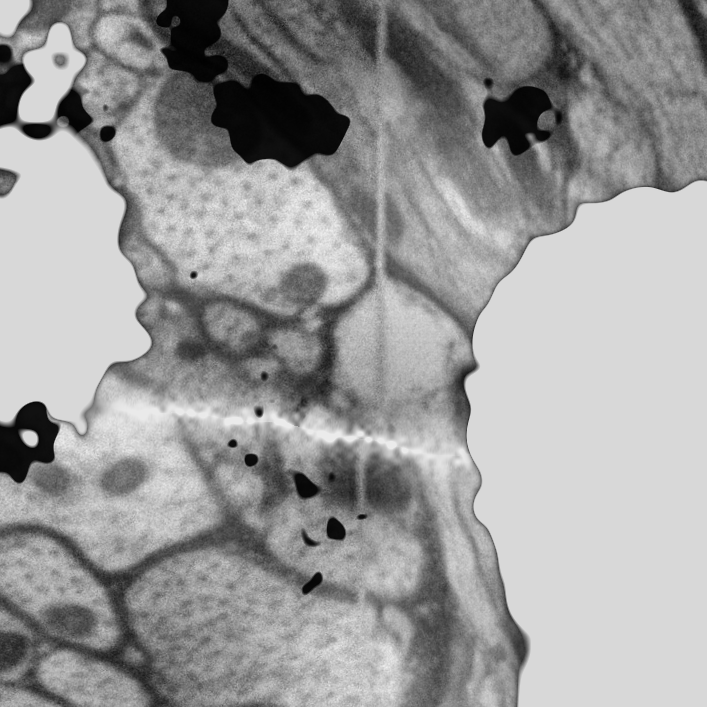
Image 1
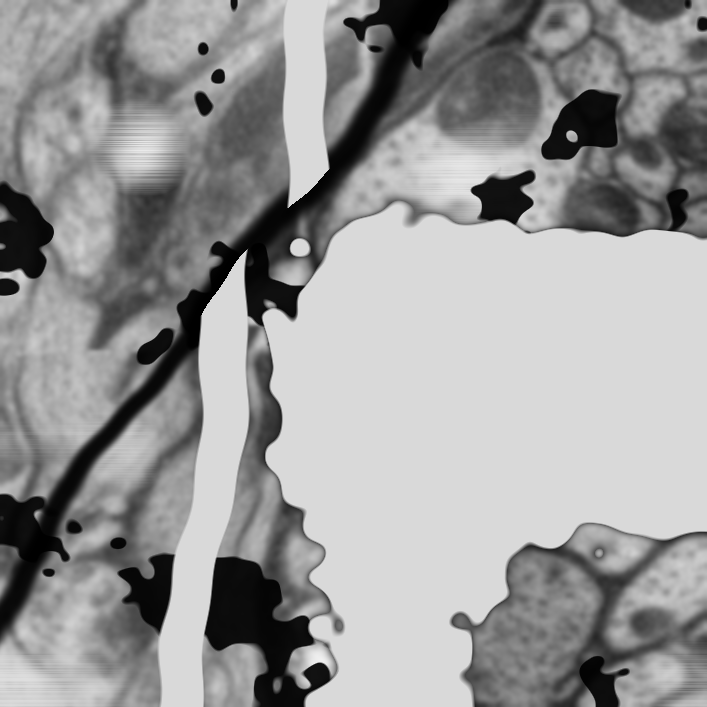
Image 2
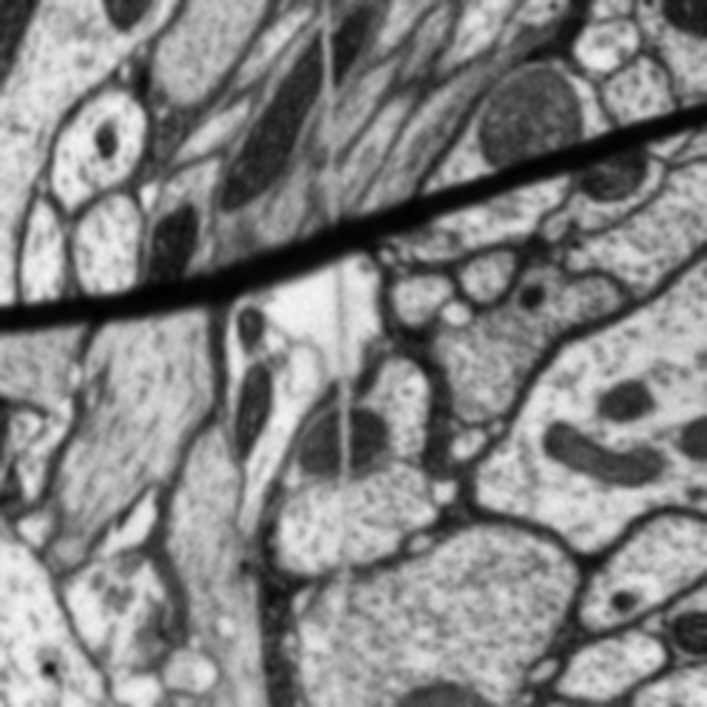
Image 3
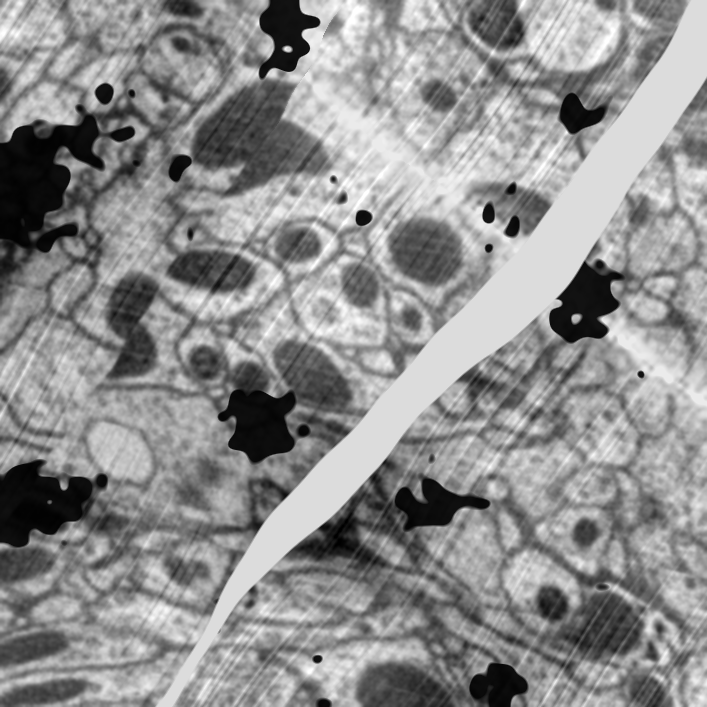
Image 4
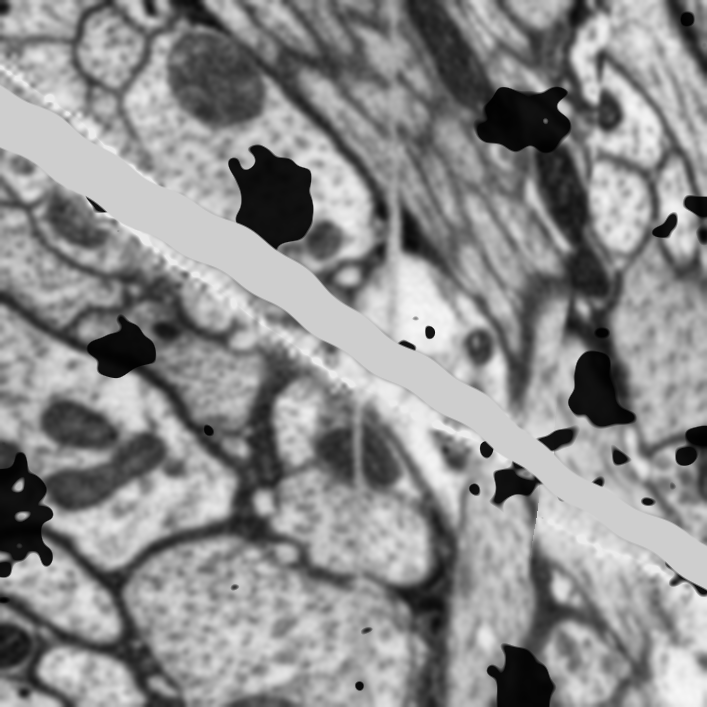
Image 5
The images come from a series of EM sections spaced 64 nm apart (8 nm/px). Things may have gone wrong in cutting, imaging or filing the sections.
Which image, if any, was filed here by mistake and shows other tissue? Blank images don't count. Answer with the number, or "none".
4

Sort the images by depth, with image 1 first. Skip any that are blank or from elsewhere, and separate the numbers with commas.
1, 2, 3, 5

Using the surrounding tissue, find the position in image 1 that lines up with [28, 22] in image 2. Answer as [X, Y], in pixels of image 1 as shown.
[641, 24]

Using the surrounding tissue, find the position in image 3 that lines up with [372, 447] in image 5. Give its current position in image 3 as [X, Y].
[329, 429]

